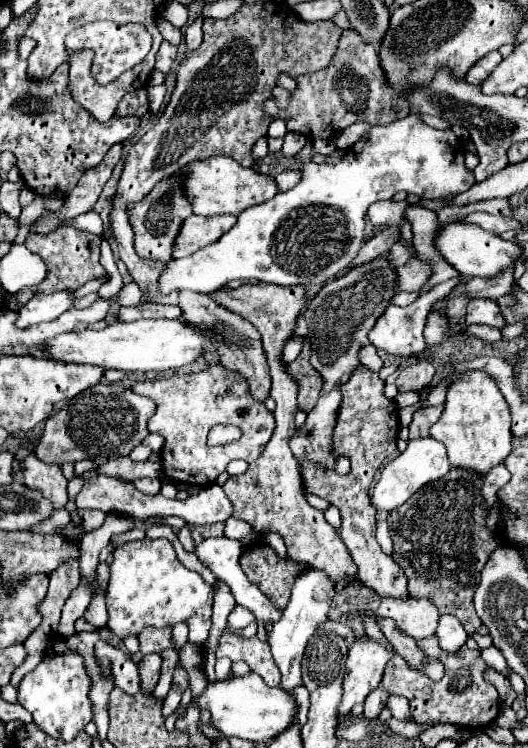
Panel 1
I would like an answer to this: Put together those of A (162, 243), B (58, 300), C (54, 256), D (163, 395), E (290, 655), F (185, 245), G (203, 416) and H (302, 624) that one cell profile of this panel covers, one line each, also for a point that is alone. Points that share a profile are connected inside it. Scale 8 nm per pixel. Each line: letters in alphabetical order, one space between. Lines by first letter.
A
B
C
D G
E H
F

